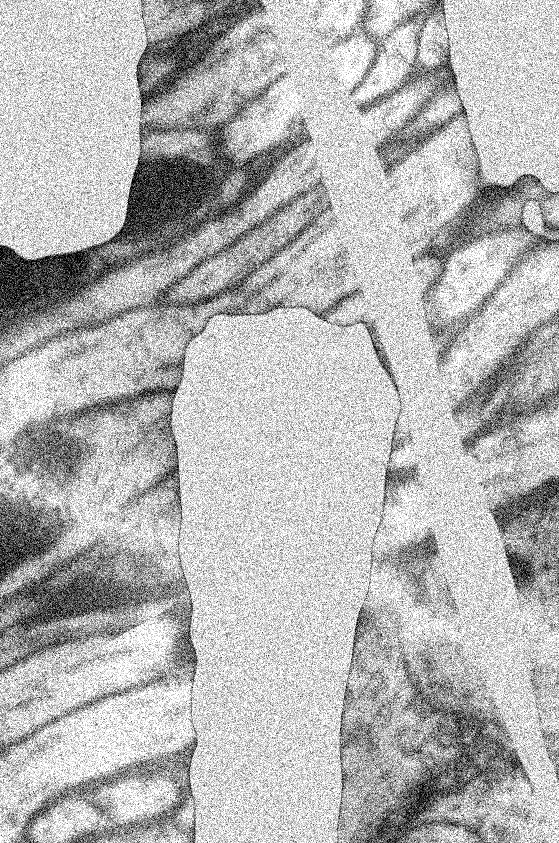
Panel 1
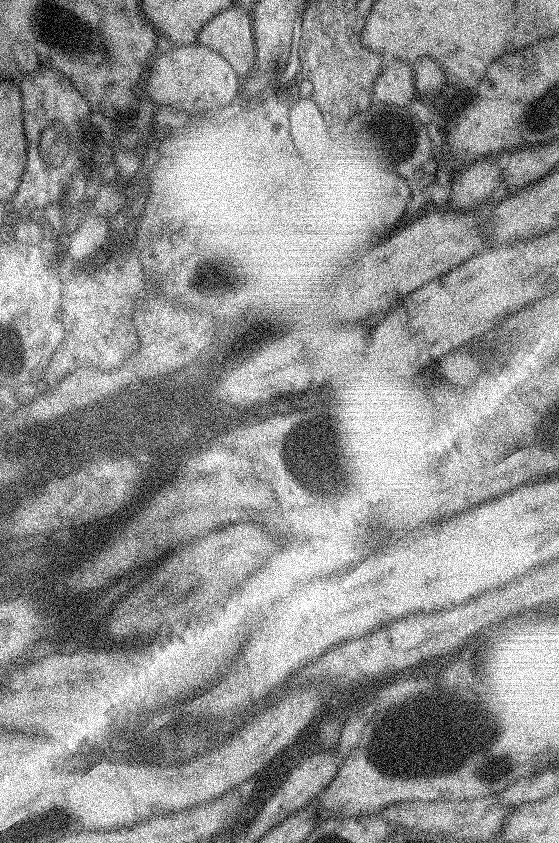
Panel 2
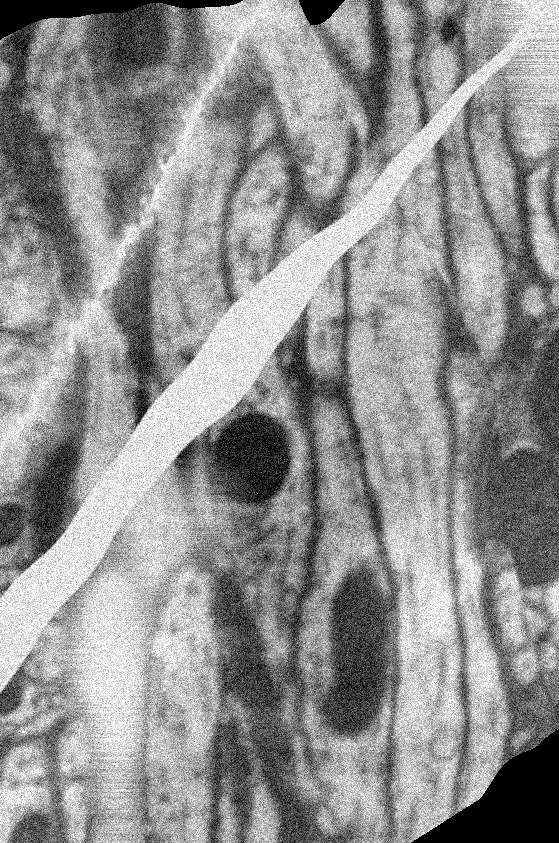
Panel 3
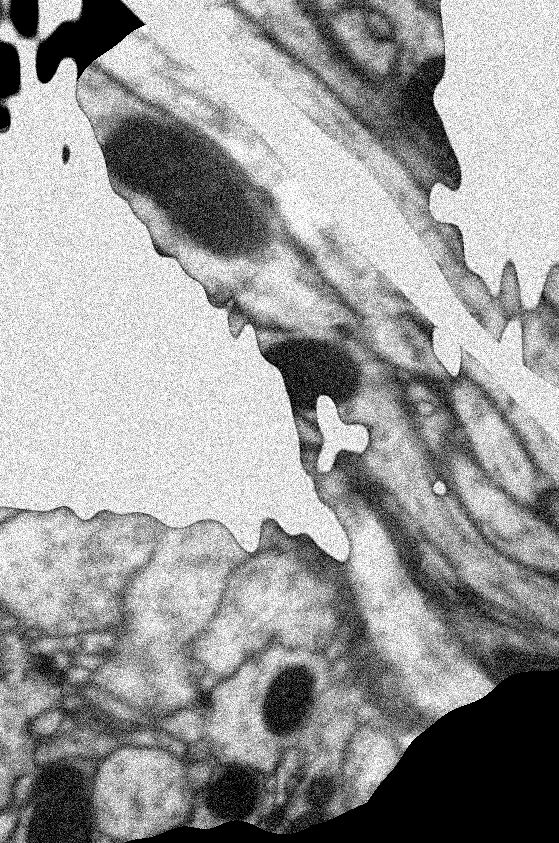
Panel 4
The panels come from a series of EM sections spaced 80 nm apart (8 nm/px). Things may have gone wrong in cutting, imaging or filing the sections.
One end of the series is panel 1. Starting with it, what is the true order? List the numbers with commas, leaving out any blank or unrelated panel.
1, 4, 3, 2

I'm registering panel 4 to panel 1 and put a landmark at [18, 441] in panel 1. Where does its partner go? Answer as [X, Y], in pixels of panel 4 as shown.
[263, 197]

